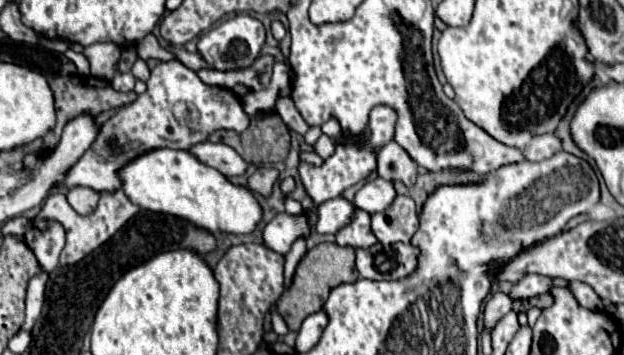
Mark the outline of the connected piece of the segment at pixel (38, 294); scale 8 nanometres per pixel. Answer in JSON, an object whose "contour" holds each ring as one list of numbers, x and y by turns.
{"contour":[[42,272,38,276,34,276,28,282,28,290,26,290,26,320,22,324,22,330,30,330,34,326,34,322,40,316,42,304,44,304,44,288,46,288,46,280,48,274]]}

